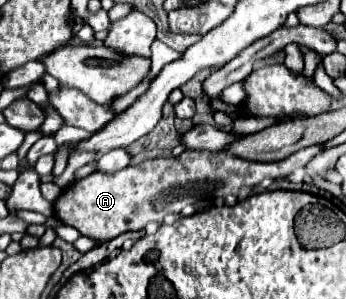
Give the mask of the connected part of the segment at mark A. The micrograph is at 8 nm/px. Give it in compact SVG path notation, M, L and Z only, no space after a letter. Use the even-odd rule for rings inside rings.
M309 146L285 160L267 164L243 160L231 152L185 150L181 156L151 158L117 172L93 172L81 180L75 180L59 194L53 204L53 212L63 224L77 228L81 236L87 236L97 244L105 244L123 232L143 230L149 222L161 224L167 214L183 212L185 208L179 208L181 196L189 204L195 204L195 200L209 200L215 204L227 194L237 196L243 186L251 188L265 178L275 180L289 176L297 168L303 168L321 150L321 146Z

